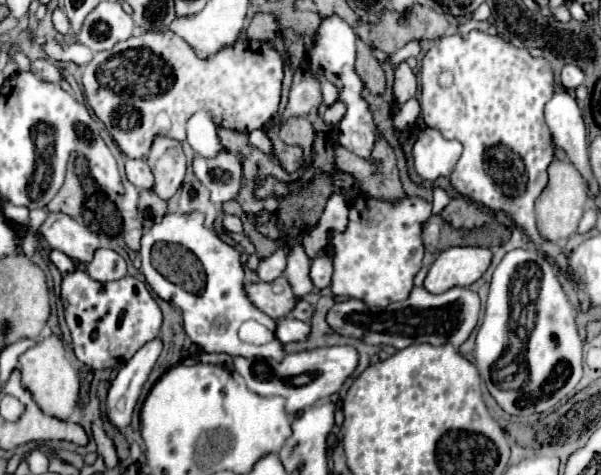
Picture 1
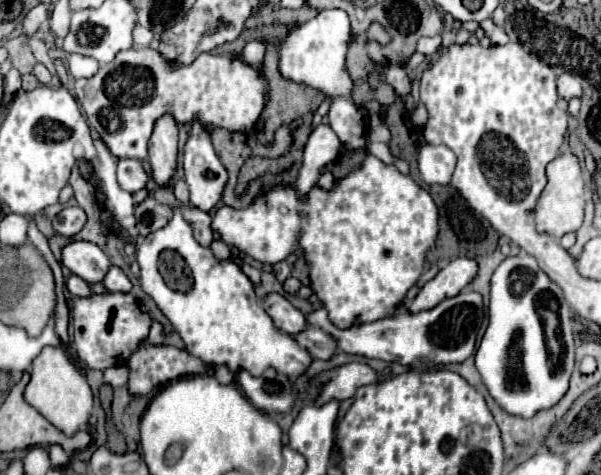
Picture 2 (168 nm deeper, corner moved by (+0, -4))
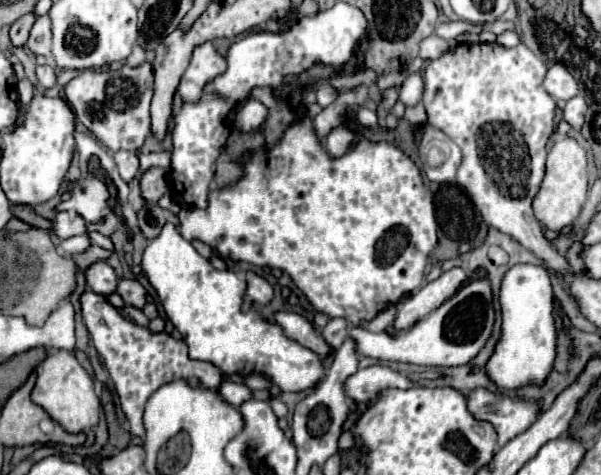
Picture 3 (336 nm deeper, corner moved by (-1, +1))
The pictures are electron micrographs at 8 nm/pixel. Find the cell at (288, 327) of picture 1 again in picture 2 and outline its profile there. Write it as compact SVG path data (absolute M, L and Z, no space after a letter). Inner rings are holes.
M309 326L305 332L299 332L295 340L303 348L307 348L317 360L329 360L337 352L337 342L333 340L333 336L329 336L317 326Z

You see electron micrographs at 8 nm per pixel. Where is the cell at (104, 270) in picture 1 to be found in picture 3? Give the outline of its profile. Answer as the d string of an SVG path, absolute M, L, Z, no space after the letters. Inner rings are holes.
M120 279L116 293L124 299L124 303L134 305L138 309L142 309L144 303L146 303L146 299L144 299L146 297L144 287L138 281L134 281L134 279Z

